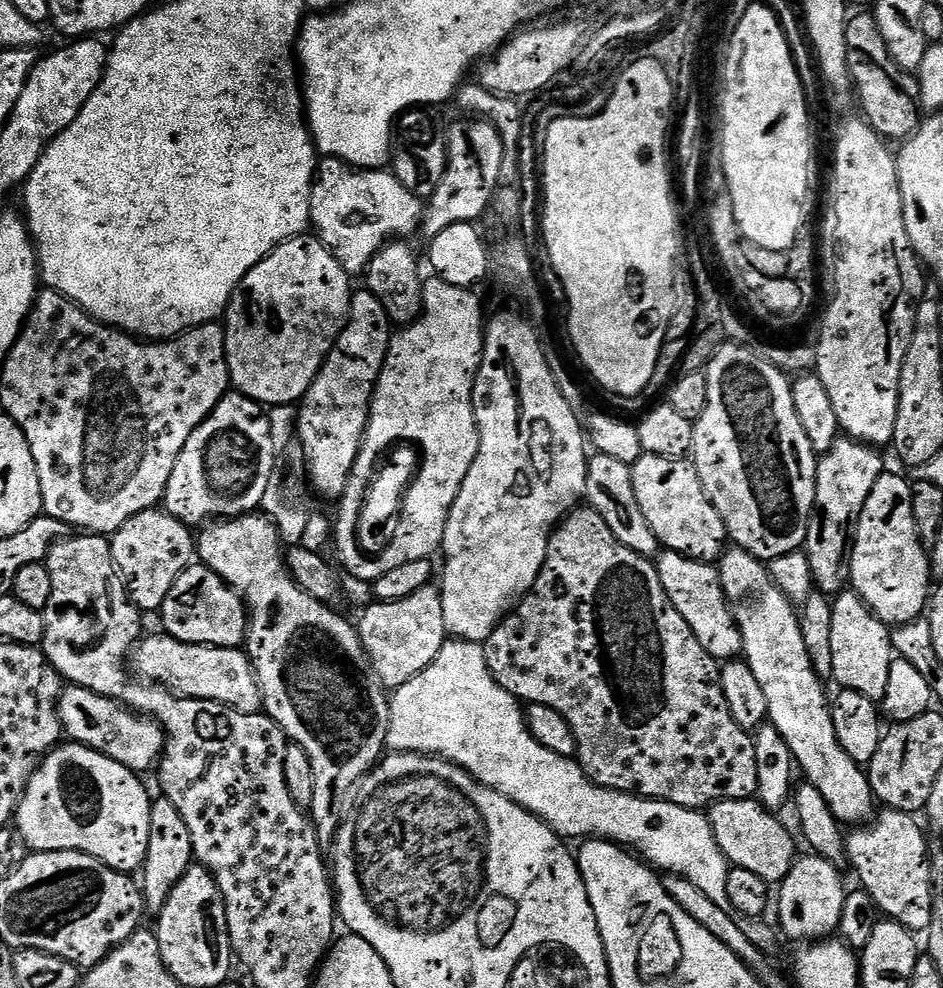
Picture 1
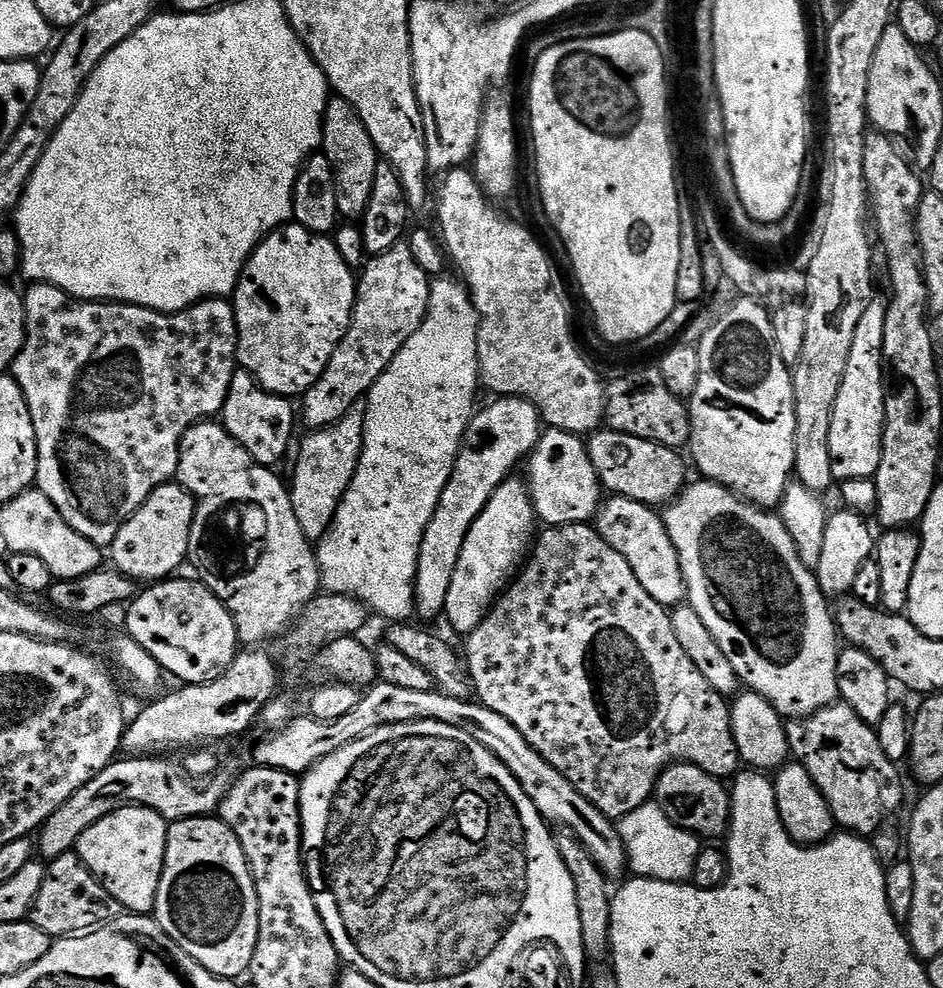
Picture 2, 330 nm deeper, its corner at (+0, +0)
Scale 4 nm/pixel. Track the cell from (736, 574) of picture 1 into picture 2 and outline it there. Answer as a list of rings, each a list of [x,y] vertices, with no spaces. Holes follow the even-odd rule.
[[[700,478],[697,481],[697,484],[689,483],[684,491],[662,512],[664,525],[670,534],[670,542],[674,542],[674,550],[678,550],[680,555],[680,569],[684,575],[687,603],[691,604],[694,610],[698,610],[698,618],[702,618],[702,622],[706,622],[706,630],[710,630],[710,634],[714,634],[714,642],[718,642],[722,654],[726,654],[726,658],[730,658],[730,666],[734,666],[741,685],[745,689],[757,692],[762,698],[766,698],[766,702],[770,702],[770,706],[774,706],[774,710],[778,710],[780,716],[785,718],[813,716],[818,710],[837,703],[840,691],[836,681],[836,663],[841,649],[836,648],[838,633],[834,612],[830,607],[829,597],[825,596],[820,584],[816,581],[813,569],[807,568],[802,562],[802,558],[798,558],[794,538],[790,538],[786,526],[775,511],[758,508],[755,504],[748,503],[747,500],[741,500],[736,493],[729,492],[727,488],[720,484],[713,484],[710,480]]]

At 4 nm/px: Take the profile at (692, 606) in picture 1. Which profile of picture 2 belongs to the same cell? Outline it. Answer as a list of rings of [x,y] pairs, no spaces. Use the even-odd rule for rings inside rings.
[[[613,495],[608,499],[603,501],[594,517],[594,527],[600,537],[610,542],[610,546],[614,546],[614,550],[618,550],[626,562],[630,562],[634,578],[642,582],[642,590],[646,590],[654,602],[663,604],[669,610],[685,603],[686,589],[680,569],[680,555],[678,550],[674,550],[674,542],[670,542],[663,515],[655,507],[634,502],[625,496]]]

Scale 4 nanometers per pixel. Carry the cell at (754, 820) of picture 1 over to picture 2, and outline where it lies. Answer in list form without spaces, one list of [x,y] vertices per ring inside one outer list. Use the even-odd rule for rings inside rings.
[[[671,764],[658,778],[654,803],[680,828],[697,838],[704,836],[723,837],[732,819],[732,798],[723,779],[706,774],[693,764]]]

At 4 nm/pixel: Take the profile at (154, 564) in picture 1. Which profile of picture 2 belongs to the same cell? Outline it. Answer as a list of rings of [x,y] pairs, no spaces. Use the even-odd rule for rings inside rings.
[[[169,482],[158,486],[146,498],[144,505],[118,530],[110,545],[111,563],[122,574],[137,582],[159,582],[167,580],[180,567],[185,567],[190,546],[190,526],[194,522],[197,501],[192,493]]]

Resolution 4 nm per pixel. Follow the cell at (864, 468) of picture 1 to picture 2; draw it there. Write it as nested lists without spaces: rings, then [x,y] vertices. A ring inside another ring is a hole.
[[[879,298],[866,306],[866,314],[854,330],[854,346],[850,346],[850,362],[846,362],[846,378],[842,378],[842,390],[838,390],[838,402],[834,402],[834,414],[830,422],[830,458],[833,481],[873,479],[882,462],[884,441],[884,359],[882,358],[882,334],[886,326],[886,304]]]

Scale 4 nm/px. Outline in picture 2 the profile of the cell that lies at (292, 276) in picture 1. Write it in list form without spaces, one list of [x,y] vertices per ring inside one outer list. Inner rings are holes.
[[[289,222],[283,228],[274,229],[270,235],[265,236],[260,241],[260,245],[249,256],[240,275],[240,281],[236,283],[234,307],[236,310],[237,335],[236,359],[239,367],[254,377],[263,386],[264,391],[272,392],[276,396],[296,398],[307,392],[309,388],[314,386],[314,382],[318,382],[318,378],[326,370],[326,366],[330,362],[334,350],[340,345],[342,338],[348,332],[348,327],[352,321],[352,307],[356,305],[357,283],[358,280],[354,275],[353,269],[348,268],[346,262],[343,261],[341,254],[336,249],[336,243],[332,238],[318,232],[306,230],[301,224],[295,222]]]

